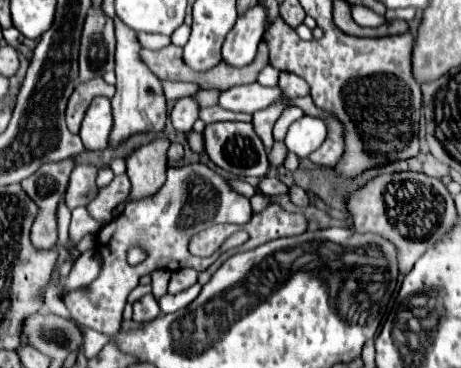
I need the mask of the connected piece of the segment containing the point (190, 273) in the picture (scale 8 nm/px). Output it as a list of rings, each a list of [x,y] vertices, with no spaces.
[[[178,269],[178,271],[172,273],[168,293],[180,293],[180,291],[188,289],[190,285],[194,285],[196,279],[198,279],[198,271],[196,269]]]

